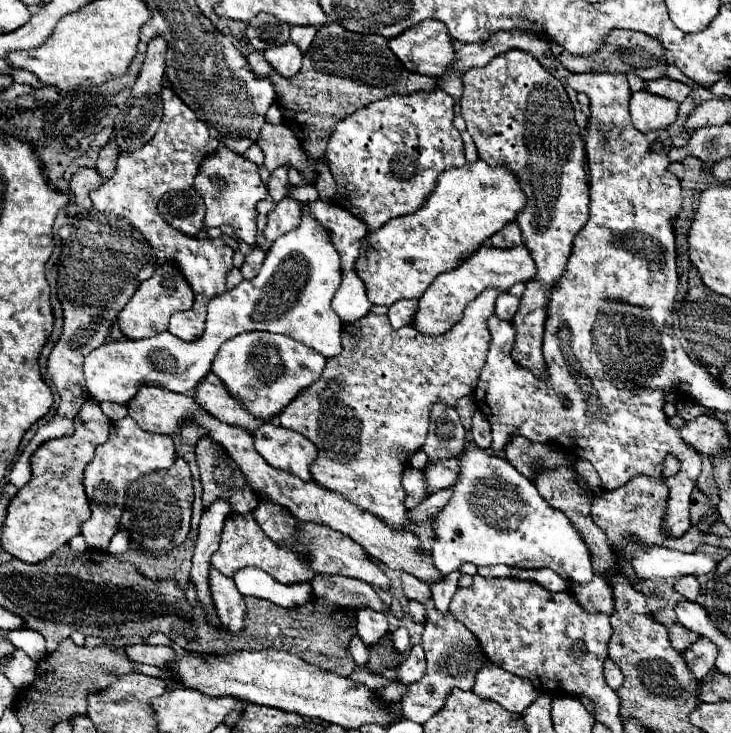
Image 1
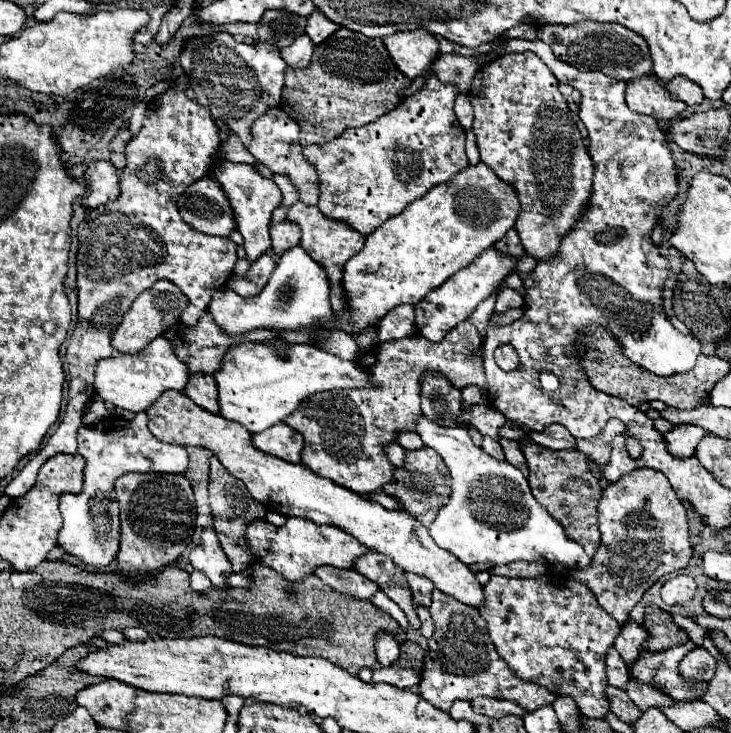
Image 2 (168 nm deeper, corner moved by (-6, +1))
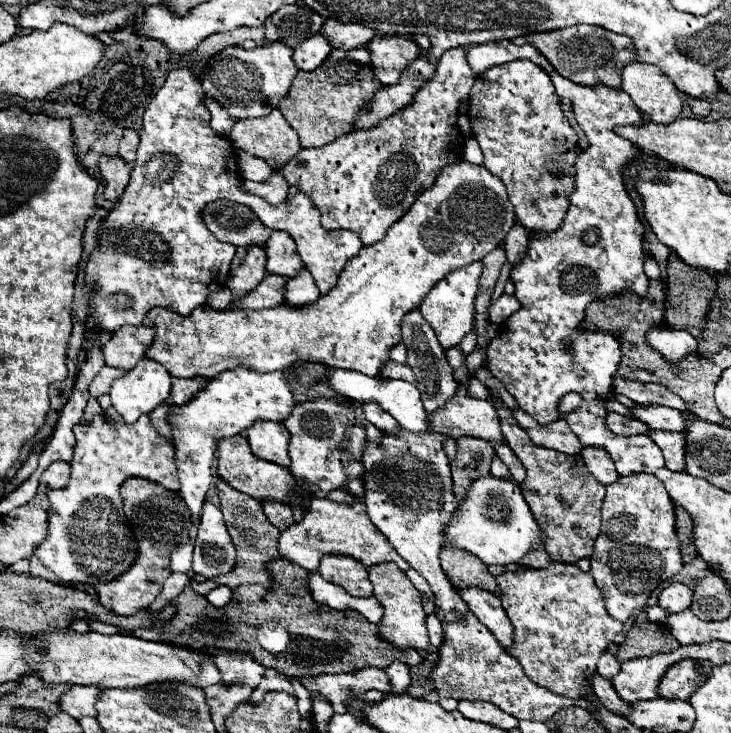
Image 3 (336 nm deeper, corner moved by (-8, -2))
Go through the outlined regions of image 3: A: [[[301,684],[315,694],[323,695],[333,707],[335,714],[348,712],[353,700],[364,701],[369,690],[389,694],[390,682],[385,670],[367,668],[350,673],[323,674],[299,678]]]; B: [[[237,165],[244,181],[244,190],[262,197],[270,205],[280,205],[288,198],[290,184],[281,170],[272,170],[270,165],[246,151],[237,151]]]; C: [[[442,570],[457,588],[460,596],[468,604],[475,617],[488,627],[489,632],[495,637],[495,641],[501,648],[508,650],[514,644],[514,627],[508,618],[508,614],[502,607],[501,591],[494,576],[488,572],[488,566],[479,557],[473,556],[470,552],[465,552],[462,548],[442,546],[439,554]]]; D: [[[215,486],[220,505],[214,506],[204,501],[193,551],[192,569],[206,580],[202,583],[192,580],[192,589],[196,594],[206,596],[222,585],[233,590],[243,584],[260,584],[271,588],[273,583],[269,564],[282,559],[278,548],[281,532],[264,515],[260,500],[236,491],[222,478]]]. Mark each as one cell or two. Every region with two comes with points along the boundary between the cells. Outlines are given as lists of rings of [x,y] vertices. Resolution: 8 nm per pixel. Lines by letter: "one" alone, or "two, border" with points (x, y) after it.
A: one
B: two, border (273, 170), (264, 180), (245, 180)
C: two, border (457, 589), (466, 587), (483, 588), (500, 598)
D: two, border (219, 506), (220, 513), (236, 551), (236, 560), (233, 569), (229, 572), (206, 579)

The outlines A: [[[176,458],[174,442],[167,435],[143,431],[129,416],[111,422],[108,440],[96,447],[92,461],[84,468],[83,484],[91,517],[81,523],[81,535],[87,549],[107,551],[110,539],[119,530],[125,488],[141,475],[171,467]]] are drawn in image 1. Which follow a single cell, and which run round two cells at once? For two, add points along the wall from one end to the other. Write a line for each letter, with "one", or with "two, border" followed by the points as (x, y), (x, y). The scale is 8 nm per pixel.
A: one

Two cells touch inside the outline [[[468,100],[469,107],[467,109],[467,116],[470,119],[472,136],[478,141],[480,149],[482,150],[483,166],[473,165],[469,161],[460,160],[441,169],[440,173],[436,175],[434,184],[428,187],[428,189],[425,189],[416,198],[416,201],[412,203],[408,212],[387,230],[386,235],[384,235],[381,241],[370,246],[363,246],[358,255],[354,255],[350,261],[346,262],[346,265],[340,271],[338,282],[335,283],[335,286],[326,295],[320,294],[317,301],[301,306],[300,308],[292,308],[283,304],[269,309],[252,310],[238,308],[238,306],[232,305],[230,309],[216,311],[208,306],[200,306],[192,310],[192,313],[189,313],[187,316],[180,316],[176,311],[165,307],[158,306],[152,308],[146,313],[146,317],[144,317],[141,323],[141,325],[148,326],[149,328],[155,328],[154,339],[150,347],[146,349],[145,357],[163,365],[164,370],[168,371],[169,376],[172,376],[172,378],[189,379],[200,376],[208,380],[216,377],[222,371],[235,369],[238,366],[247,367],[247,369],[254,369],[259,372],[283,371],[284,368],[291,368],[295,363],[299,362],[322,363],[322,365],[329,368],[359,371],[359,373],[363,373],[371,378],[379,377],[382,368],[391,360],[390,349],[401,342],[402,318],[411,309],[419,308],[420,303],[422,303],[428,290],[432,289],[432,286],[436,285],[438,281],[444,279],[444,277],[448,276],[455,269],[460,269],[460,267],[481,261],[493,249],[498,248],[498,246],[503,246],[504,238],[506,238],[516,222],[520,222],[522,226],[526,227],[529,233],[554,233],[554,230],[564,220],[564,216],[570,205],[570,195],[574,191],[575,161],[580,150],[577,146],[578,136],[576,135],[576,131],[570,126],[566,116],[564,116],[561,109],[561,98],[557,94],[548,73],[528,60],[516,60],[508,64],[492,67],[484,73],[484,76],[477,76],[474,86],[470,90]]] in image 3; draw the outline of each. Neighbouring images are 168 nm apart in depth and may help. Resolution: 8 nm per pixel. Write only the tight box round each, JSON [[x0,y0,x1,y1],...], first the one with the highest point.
[[467,60,580,233],[141,160,517,380]]

